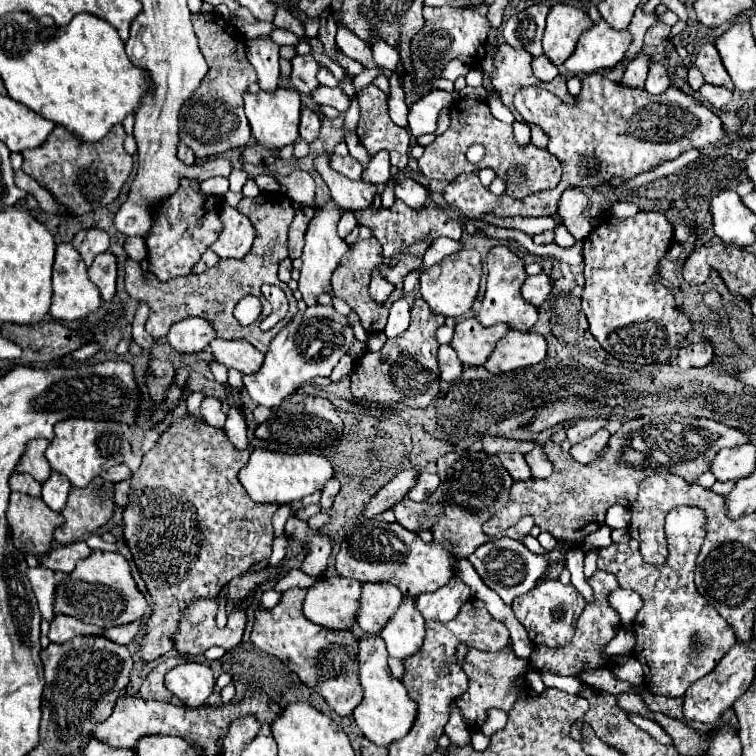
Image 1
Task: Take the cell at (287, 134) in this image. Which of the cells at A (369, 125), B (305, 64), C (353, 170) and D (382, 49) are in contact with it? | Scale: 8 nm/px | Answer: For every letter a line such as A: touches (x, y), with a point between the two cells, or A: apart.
A: apart
B: touches (295, 88)
C: apart
D: apart

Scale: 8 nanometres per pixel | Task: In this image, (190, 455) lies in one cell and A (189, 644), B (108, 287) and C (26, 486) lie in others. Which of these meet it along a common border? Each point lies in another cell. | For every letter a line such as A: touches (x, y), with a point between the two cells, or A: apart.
A: touches (182, 611)
B: apart
C: apart

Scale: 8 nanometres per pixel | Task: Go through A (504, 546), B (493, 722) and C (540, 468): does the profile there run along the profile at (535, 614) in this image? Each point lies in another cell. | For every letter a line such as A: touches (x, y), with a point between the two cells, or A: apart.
A: touches (525, 593)
B: apart
C: apart

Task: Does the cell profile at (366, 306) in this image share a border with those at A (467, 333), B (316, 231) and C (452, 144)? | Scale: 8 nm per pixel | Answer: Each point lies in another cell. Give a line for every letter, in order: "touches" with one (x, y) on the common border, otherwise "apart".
A: apart
B: touches (337, 265)
C: apart

